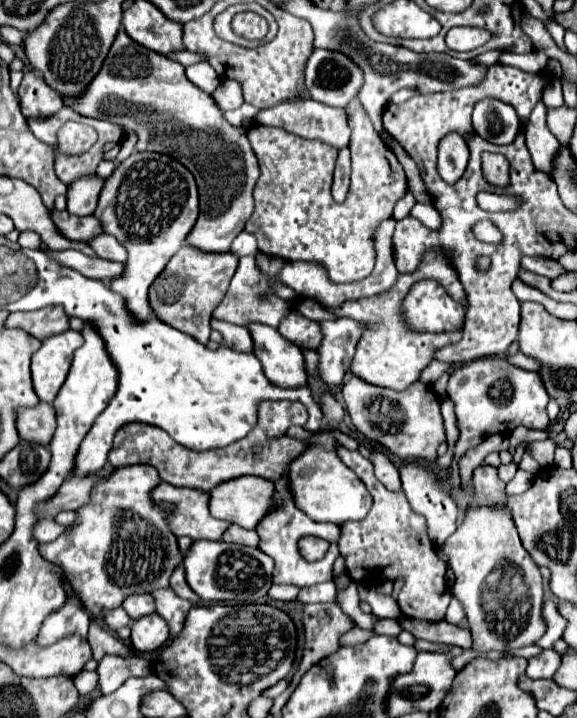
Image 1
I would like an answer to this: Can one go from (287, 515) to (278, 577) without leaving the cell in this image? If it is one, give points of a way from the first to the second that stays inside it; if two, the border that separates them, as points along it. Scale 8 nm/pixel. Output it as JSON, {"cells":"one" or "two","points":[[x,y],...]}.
{"cells":"one","points":[[273,534],[280,577]]}

